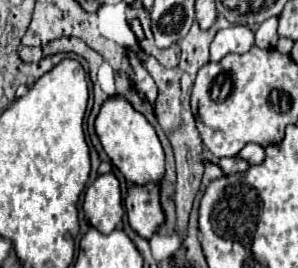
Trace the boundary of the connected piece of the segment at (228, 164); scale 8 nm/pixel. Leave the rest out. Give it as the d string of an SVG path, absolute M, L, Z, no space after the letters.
M233 156L233 158L221 158L219 162L221 162L221 166L223 166L225 174L245 172L245 170L249 168L249 162L247 162L247 160L241 160L241 158L237 158L237 156Z

